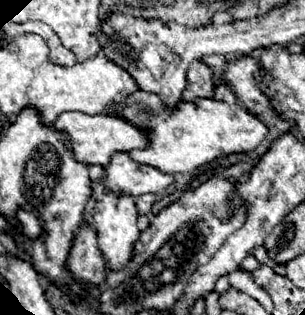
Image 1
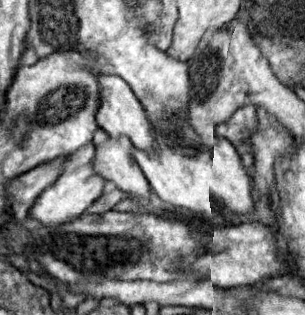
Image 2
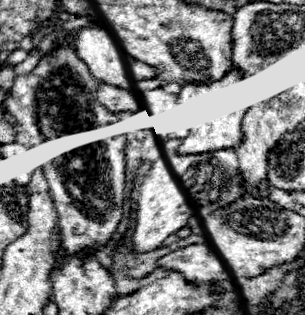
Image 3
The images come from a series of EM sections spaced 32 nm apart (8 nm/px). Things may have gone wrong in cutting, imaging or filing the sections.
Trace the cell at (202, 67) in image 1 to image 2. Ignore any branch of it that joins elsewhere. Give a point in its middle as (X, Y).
(238, 127)

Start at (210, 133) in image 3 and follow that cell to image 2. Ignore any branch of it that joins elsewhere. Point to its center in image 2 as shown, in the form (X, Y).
(121, 114)

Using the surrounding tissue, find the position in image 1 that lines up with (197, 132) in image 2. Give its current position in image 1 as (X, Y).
(157, 92)

